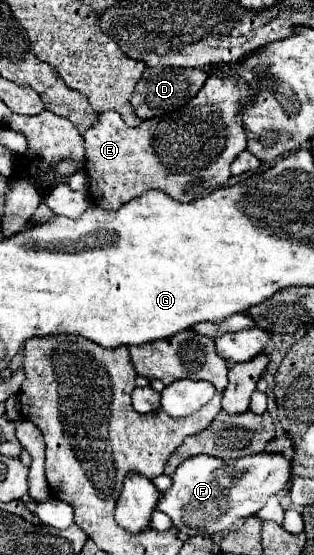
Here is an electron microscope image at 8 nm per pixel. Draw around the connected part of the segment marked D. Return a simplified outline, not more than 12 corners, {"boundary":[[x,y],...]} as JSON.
{"boundary":[[146,68],[132,94],[138,118],[172,112],[198,94],[202,68]]}

